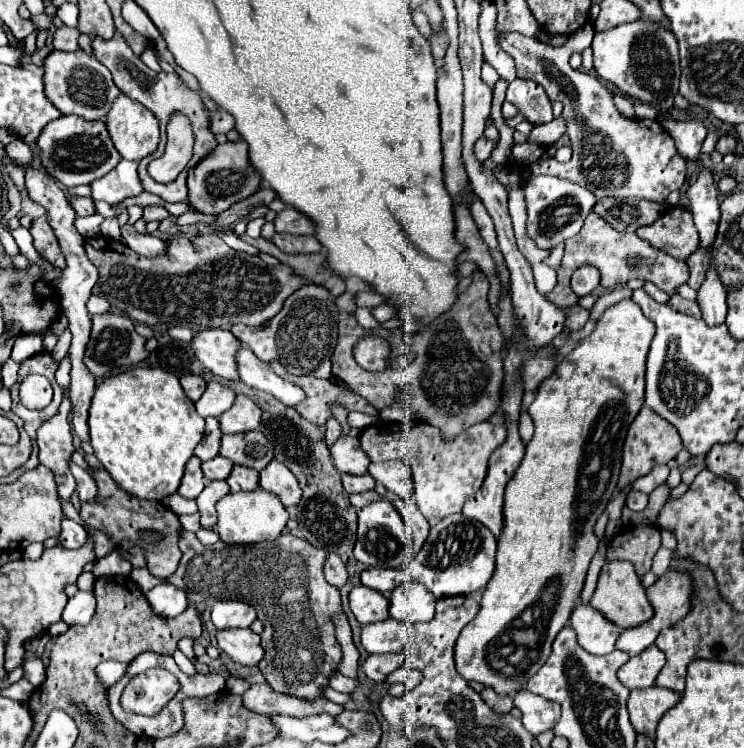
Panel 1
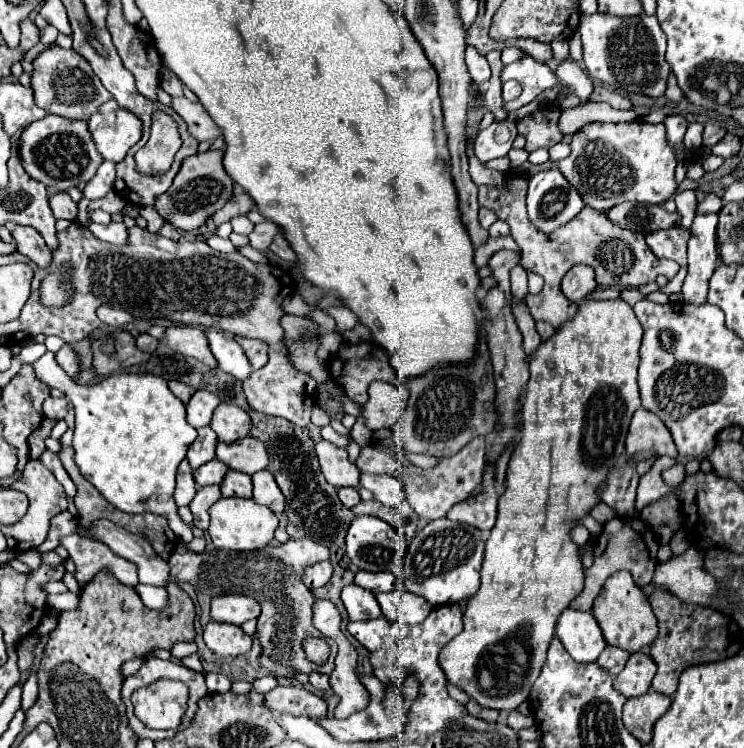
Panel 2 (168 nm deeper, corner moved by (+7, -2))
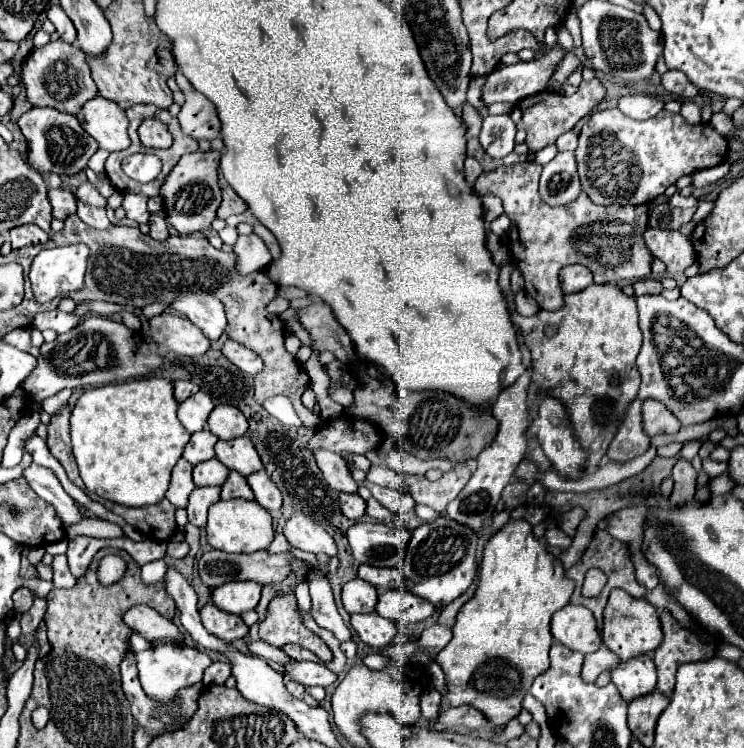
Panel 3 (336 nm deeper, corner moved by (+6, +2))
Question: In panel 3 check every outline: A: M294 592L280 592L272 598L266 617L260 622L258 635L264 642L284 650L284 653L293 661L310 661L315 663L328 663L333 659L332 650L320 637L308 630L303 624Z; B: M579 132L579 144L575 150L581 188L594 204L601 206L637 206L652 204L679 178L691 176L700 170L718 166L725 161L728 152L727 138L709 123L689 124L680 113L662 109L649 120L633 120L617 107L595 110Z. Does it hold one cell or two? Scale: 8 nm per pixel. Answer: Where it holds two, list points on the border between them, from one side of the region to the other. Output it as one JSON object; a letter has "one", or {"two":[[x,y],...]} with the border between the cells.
{"A":{"two":[[281,649],[285,644],[299,644],[311,651],[321,662]]},"B":"one"}

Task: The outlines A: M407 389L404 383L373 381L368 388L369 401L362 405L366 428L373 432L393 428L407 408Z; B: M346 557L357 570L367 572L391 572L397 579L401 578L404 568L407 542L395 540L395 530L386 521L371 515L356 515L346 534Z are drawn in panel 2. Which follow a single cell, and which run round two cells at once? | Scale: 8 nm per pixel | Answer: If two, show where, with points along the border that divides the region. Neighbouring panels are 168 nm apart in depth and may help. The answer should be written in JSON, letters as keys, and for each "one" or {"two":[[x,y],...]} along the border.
{"A":"one","B":"one"}

